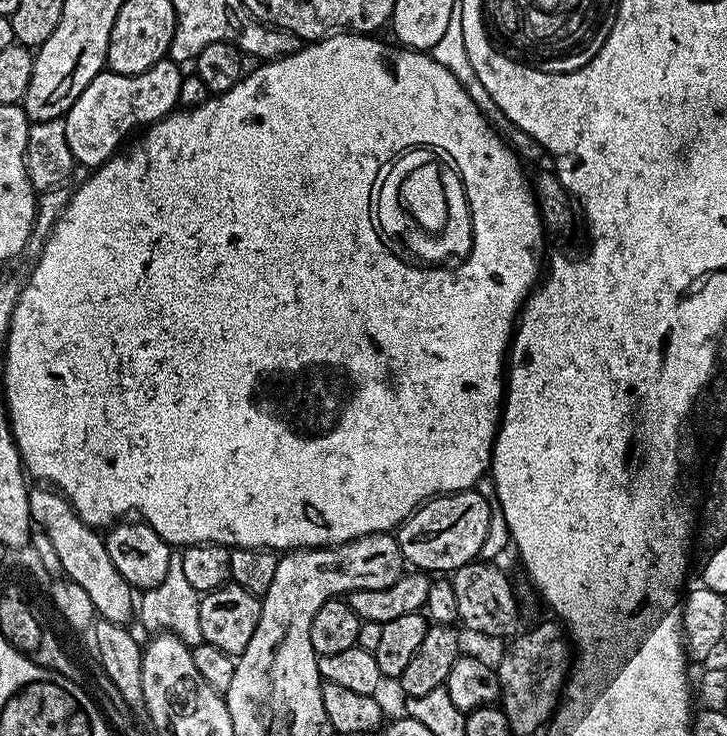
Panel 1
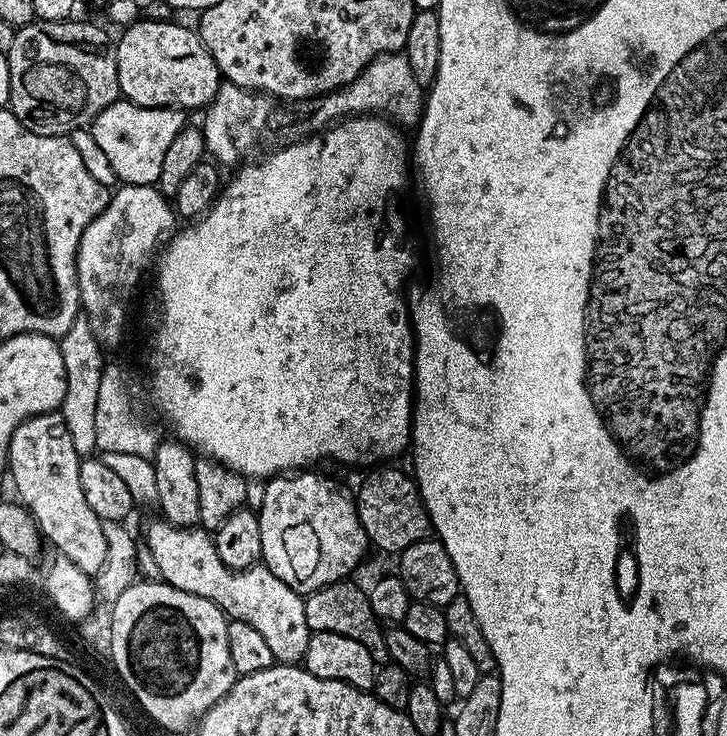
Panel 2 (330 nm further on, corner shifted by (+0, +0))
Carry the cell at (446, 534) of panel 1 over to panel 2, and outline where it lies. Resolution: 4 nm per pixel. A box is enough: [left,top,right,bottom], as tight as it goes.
[354,466,430,554]

